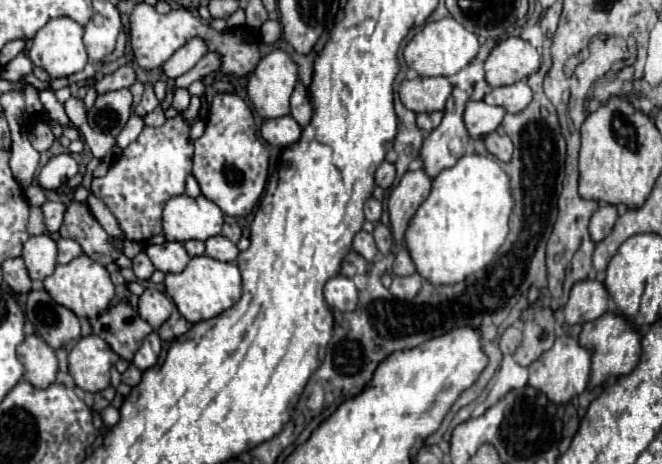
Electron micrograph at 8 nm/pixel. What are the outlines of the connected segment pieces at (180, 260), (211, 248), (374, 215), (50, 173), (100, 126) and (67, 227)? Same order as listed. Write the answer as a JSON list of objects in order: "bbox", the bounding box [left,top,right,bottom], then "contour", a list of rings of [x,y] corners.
[{"bbox":[145,241,191,273],"contour":[[[167,241],[163,245],[149,245],[145,253],[149,255],[153,267],[163,273],[181,273],[191,259],[183,243],[177,241]]]},{"bbox":[205,235,239,263],"contour":[[[217,235],[217,237],[211,237],[205,241],[205,253],[213,259],[219,259],[219,261],[229,261],[233,263],[239,255],[239,249],[235,243],[231,243],[227,237],[223,235]]]},{"bbox":[365,197,381,221],"contour":[[[371,197],[367,203],[365,203],[365,219],[367,221],[379,221],[379,217],[381,217],[381,203],[375,199],[375,197]]]},{"bbox":[37,153,77,189],"contour":[[[61,153],[51,157],[47,165],[39,171],[37,183],[41,189],[59,189],[75,175],[77,175],[77,161],[69,153]]]},{"bbox":[87,89,133,137],"contour":[[[129,89],[111,91],[97,97],[95,105],[87,115],[87,121],[93,131],[115,137],[125,127],[131,115],[131,107],[133,107],[133,97]]]},{"bbox":[63,203,121,263],"contour":[[[69,203],[69,209],[65,213],[65,225],[63,225],[63,237],[77,241],[83,251],[97,259],[99,263],[111,263],[121,253],[109,243],[109,235],[103,231],[103,227],[95,221],[89,207],[85,203]]]}]

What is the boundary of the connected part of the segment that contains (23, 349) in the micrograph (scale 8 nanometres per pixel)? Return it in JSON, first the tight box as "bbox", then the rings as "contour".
{"bbox":[17,335,57,389],"contour":[[[27,335],[17,347],[17,357],[25,365],[25,381],[37,389],[49,387],[57,377],[55,351],[37,335]]]}

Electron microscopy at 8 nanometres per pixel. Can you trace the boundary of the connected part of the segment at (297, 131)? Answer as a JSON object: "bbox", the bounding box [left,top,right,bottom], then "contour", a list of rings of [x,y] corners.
{"bbox":[261,115,301,147],"contour":[[[285,115],[265,121],[261,127],[261,137],[273,147],[287,147],[301,137],[301,127],[291,115]]]}

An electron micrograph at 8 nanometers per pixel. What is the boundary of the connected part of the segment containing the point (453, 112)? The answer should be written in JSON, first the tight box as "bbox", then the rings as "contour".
{"bbox":[421,87,473,177],"contour":[[[453,87],[443,119],[437,129],[433,129],[421,147],[421,159],[423,159],[423,169],[427,171],[429,177],[437,177],[443,169],[453,167],[457,159],[461,159],[469,147],[469,133],[463,123],[463,111],[465,103],[471,99],[473,87],[469,89],[459,89]]]}

